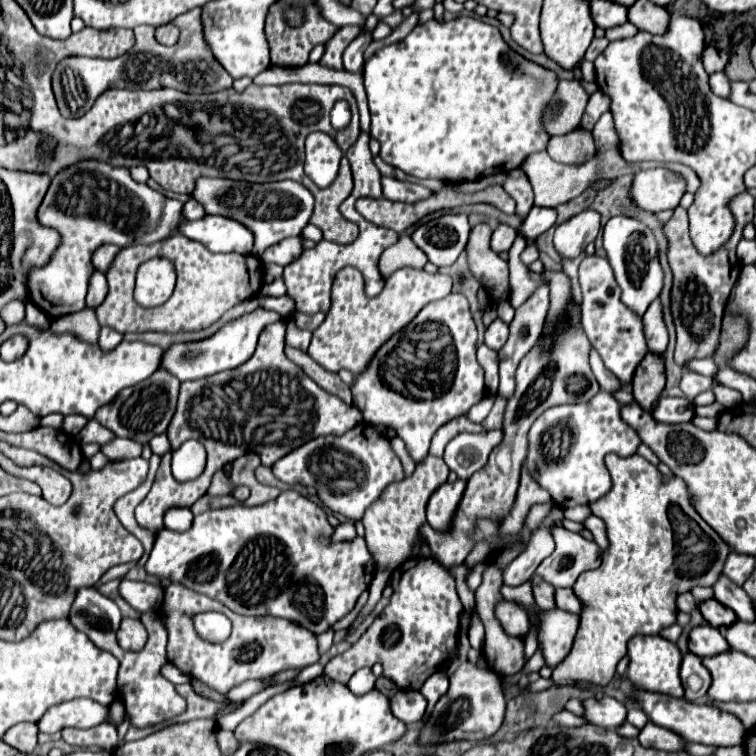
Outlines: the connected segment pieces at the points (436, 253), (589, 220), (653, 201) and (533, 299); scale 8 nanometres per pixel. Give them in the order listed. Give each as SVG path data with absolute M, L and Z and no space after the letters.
M440 214L434 220L422 222L414 230L412 240L426 252L432 264L442 268L456 262L460 252L466 248L468 234L470 226L466 214Z
M582 210L568 218L554 232L554 246L562 258L574 258L594 242L600 232L600 214L596 210Z
M668 168L642 170L636 174L632 184L632 200L636 200L636 204L648 212L676 208L684 194L686 180Z
M540 286L530 296L530 300L516 310L516 316L510 322L510 338L498 352L498 356L500 356L498 394L504 400L510 400L514 396L518 364L540 338L546 310L548 310L548 288Z

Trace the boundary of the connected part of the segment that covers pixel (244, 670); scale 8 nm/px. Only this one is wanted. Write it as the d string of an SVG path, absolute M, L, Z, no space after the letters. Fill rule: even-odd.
M170 584L164 590L164 606L160 612L162 620L168 628L168 660L186 676L200 680L210 690L216 690L220 694L228 694L234 686L242 684L244 680L252 678L268 678L278 672L284 672L288 668L306 668L314 662L318 662L318 646L316 636L290 620L276 618L276 616L256 616L248 618L242 614L232 612L224 604L206 598L204 594L196 594L190 588L184 588L182 584ZM192 612L226 612L226 616L232 622L232 634L226 642L210 644L206 640L200 640L196 636L190 614Z

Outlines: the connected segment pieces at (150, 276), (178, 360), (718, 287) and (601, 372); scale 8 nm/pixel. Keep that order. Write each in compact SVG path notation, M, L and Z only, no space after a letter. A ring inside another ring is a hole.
M152 258L138 268L136 274L136 302L142 306L164 304L176 284L176 271L166 258Z
M254 310L252 314L246 314L230 324L226 324L224 328L220 328L212 338L206 338L202 342L188 342L188 344L174 344L172 348L168 348L162 356L162 366L168 368L180 382L186 380L200 380L224 370L232 370L238 368L240 364L244 364L256 348L256 340L260 330L266 324L272 322L280 322L285 320L284 316L280 316L278 312L264 312L264 310Z
M744 192L736 198L736 218L738 218L736 232L732 234L728 244L724 244L724 248L720 248L720 252L706 256L706 258L700 256L690 242L688 212L682 206L678 206L674 210L674 216L664 224L664 232L670 242L668 262L674 272L672 314L674 314L676 334L678 334L674 358L676 358L676 364L684 370L690 360L714 356L718 350L722 314L724 314L726 302L730 298L730 290L732 290L732 286L740 274L740 268L742 268L742 264L738 262L738 256L736 256L736 246L742 240L744 226L754 220L754 198L748 192ZM682 324L684 324L684 328L682 328Z
M592 350L590 366L592 366L592 372L594 372L594 376L596 376L596 380L598 380L598 384L600 384L602 390L616 392L616 390L622 390L622 388L624 388L622 382L620 382L612 372L608 372L608 368L604 366L604 362L600 360L600 356L598 356L596 350Z

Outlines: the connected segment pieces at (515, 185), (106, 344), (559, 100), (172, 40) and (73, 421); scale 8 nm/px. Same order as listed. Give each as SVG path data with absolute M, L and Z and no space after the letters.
M516 168L516 172L510 172L510 178L504 182L504 190L514 198L516 214L524 220L534 206L534 192L526 174L520 168Z
M102 327L99 334L98 345L102 352L113 350L121 341L123 335L108 327Z
M584 80L560 82L560 88L556 90L556 100L552 100L552 112L544 116L544 120L548 120L548 132L552 132L552 136L572 132L578 128L584 108L590 100L590 94L584 88L588 88L588 92L592 94L596 90L596 84Z
M170 24L160 26L160 28L156 30L156 38L158 38L162 44L172 46L172 44L176 44L176 40L178 40L178 30L176 30L174 26L170 26Z
M78 414L78 416L66 416L66 418L64 418L64 430L66 430L68 434L74 434L74 436L76 436L86 424L88 424L86 416L80 416L80 414Z

